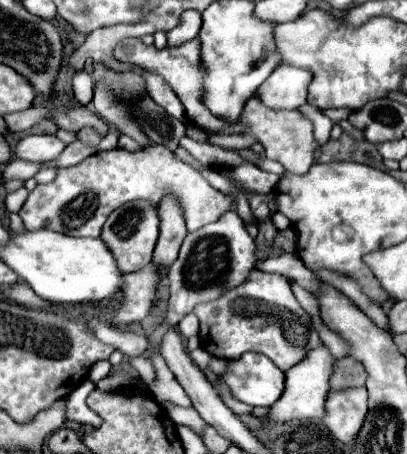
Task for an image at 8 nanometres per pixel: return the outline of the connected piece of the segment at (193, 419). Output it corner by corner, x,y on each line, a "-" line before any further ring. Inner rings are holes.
170,404
168,414
170,414
170,418
172,418
176,424
188,426
188,428
190,428
192,432
196,432
200,438
204,436
206,428
208,428
208,424
200,418
200,414
198,414
194,408
182,408
182,406

